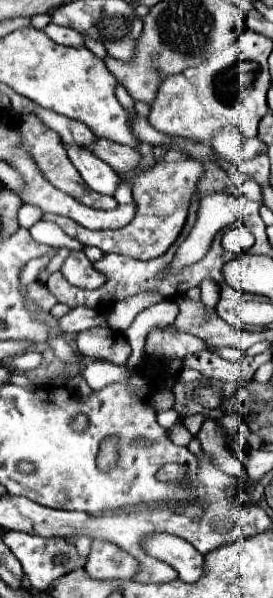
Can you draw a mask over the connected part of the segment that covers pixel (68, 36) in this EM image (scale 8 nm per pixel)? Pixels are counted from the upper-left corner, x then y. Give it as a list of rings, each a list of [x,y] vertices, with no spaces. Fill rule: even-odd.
[[[48,24],[44,28],[44,32],[58,44],[64,44],[64,46],[74,46],[74,48],[82,48],[84,46],[84,38],[76,32],[76,30],[70,30],[70,28],[64,28],[64,26],[56,26],[56,24]]]

